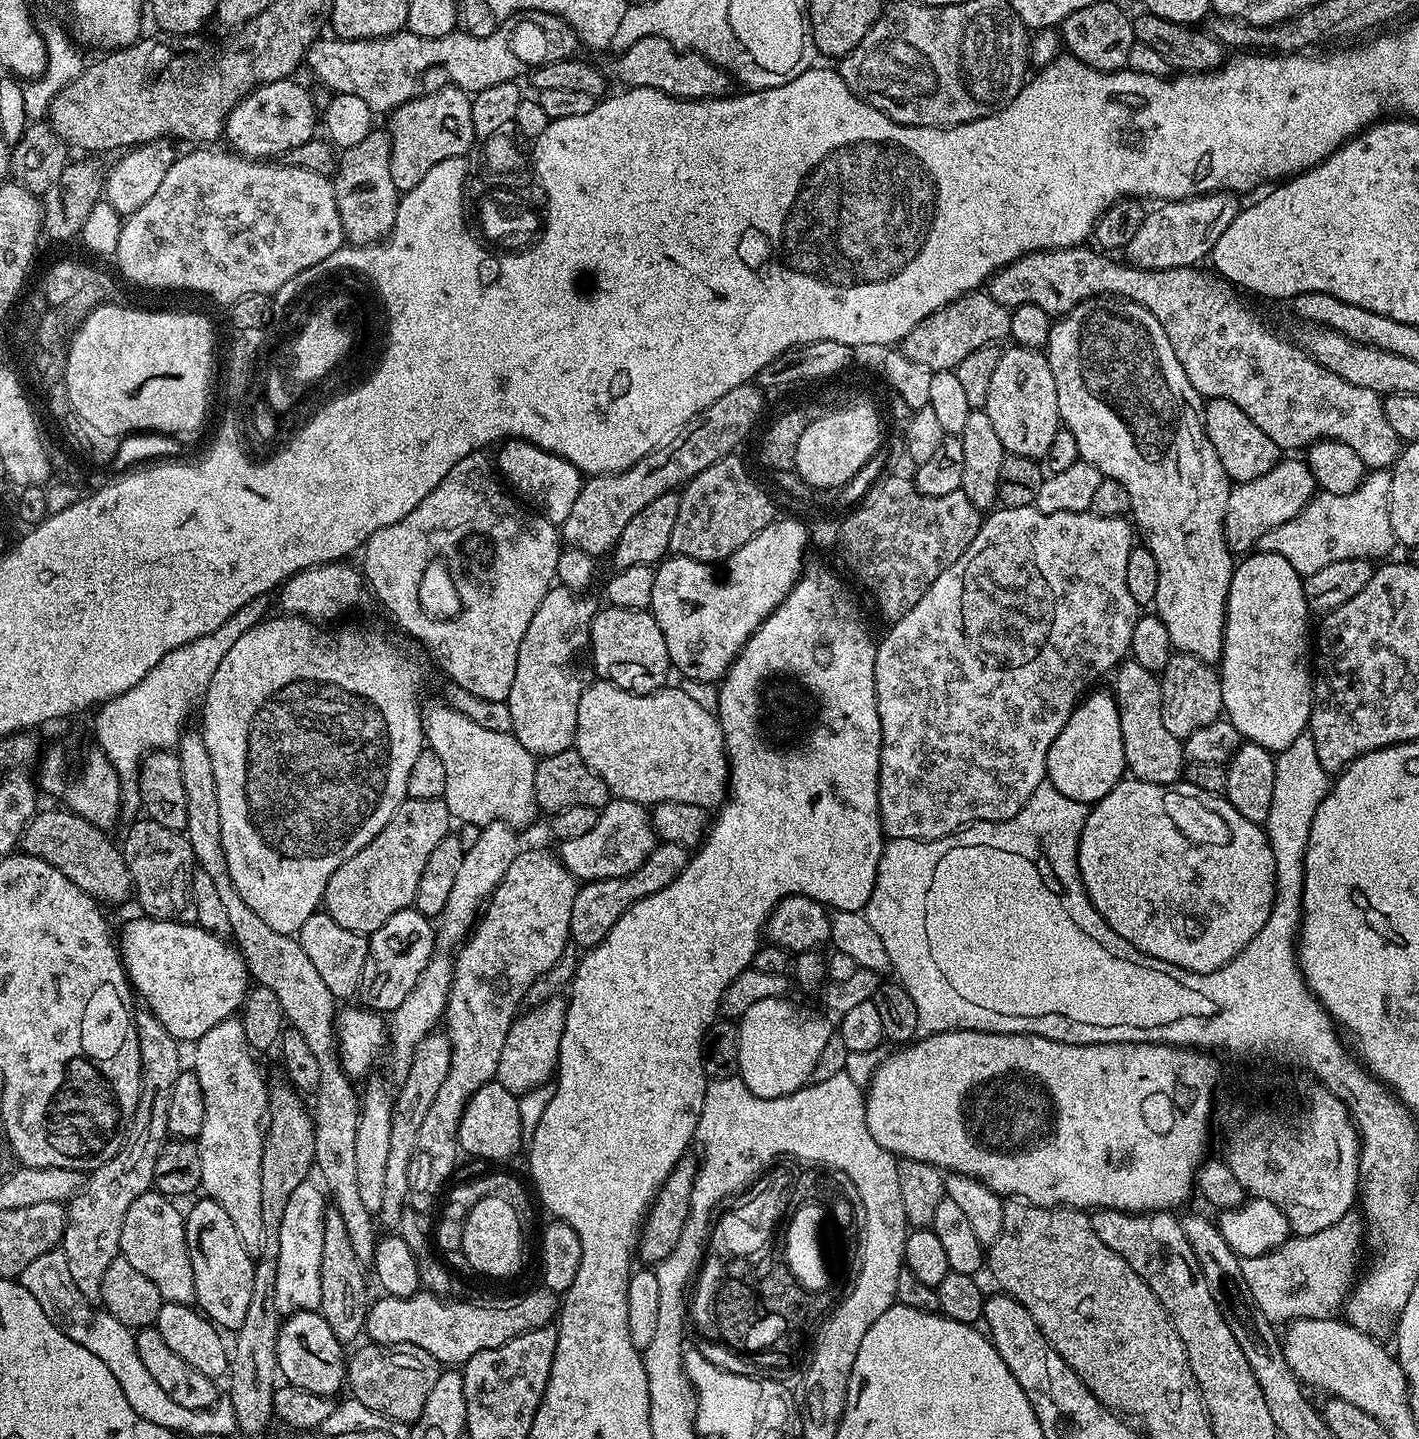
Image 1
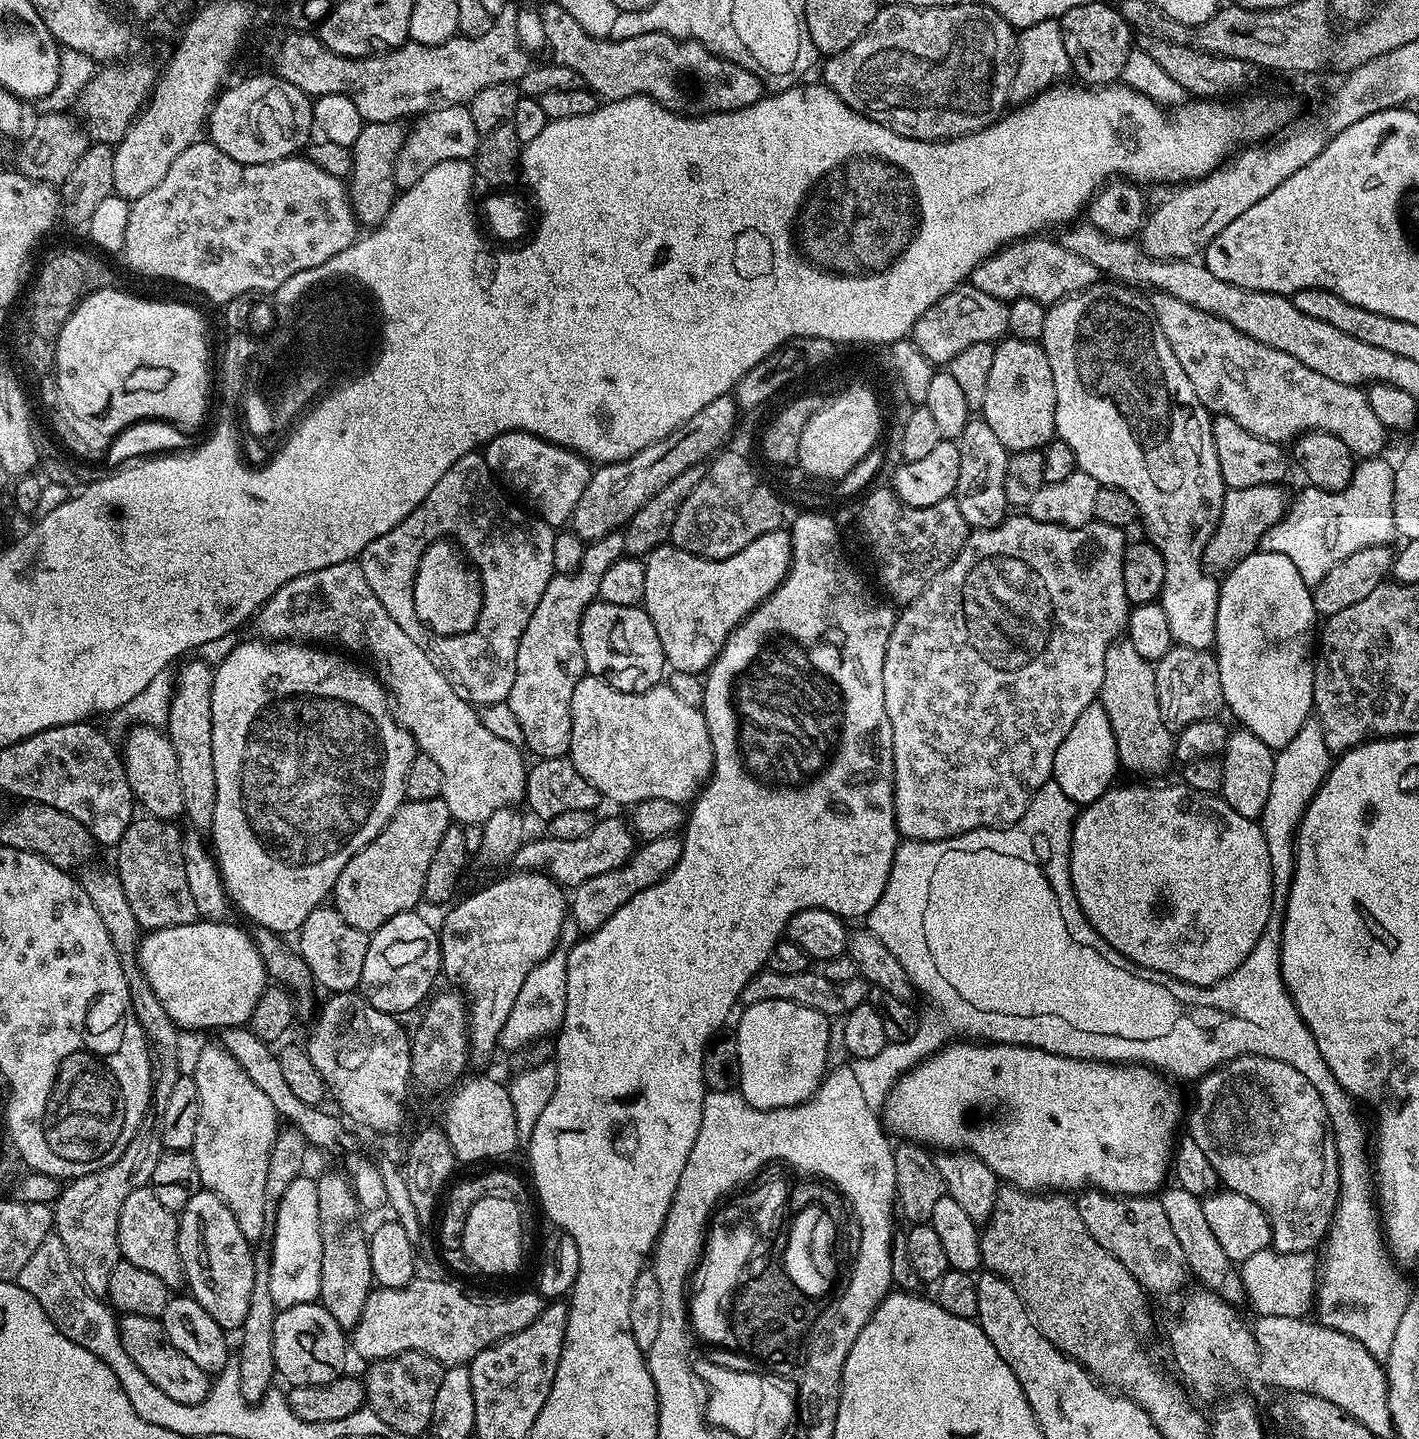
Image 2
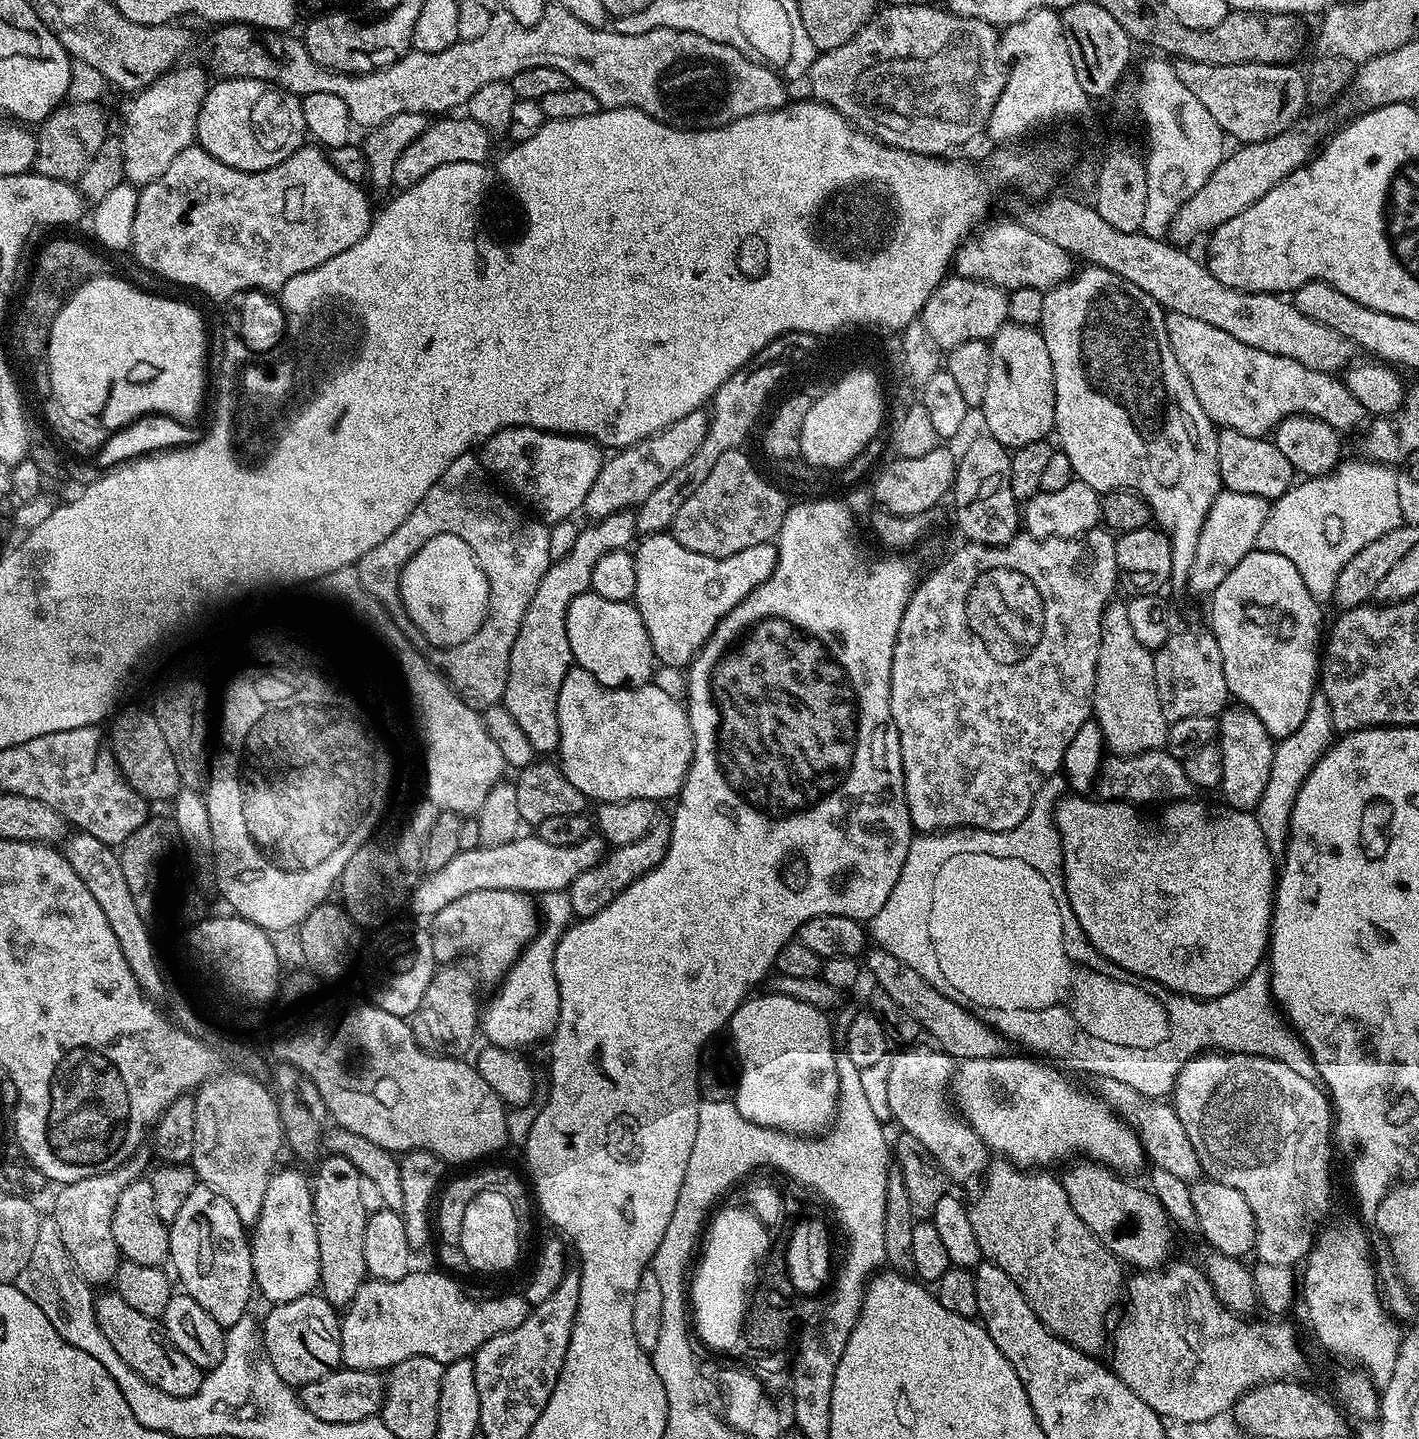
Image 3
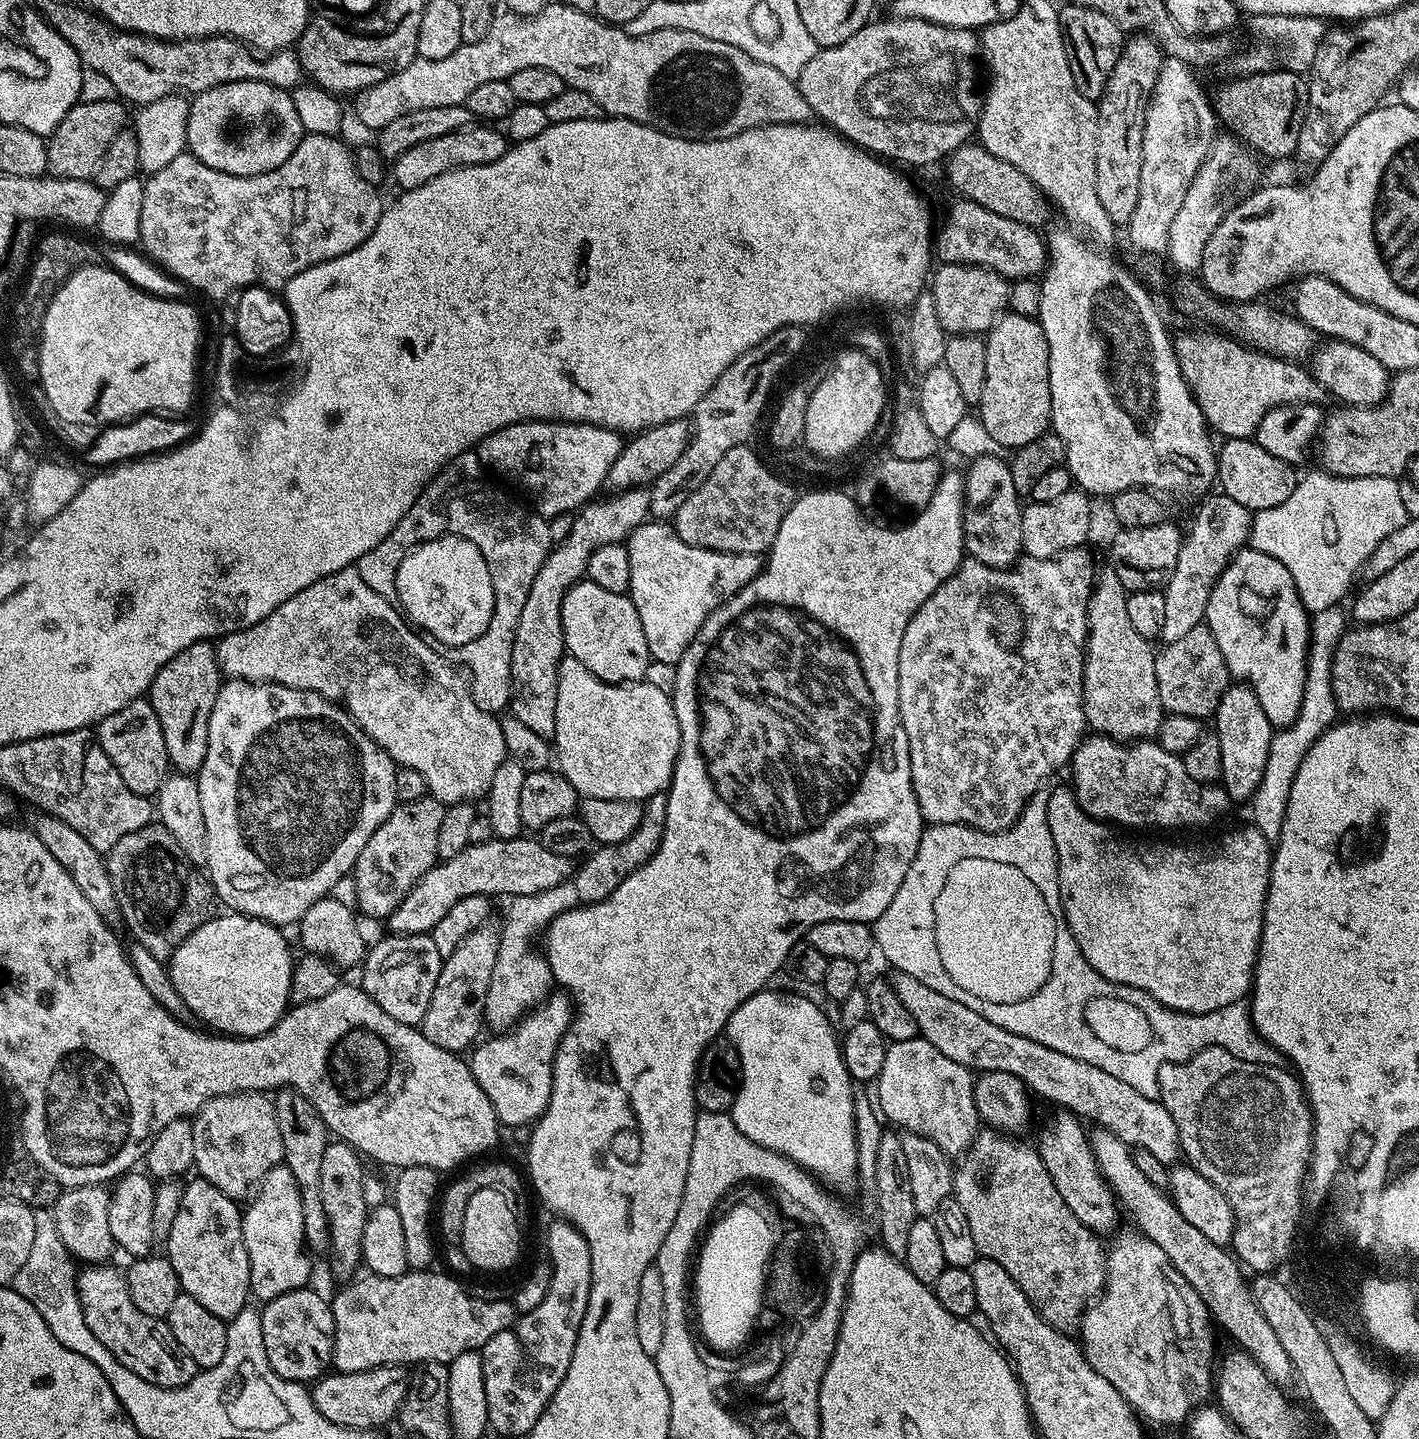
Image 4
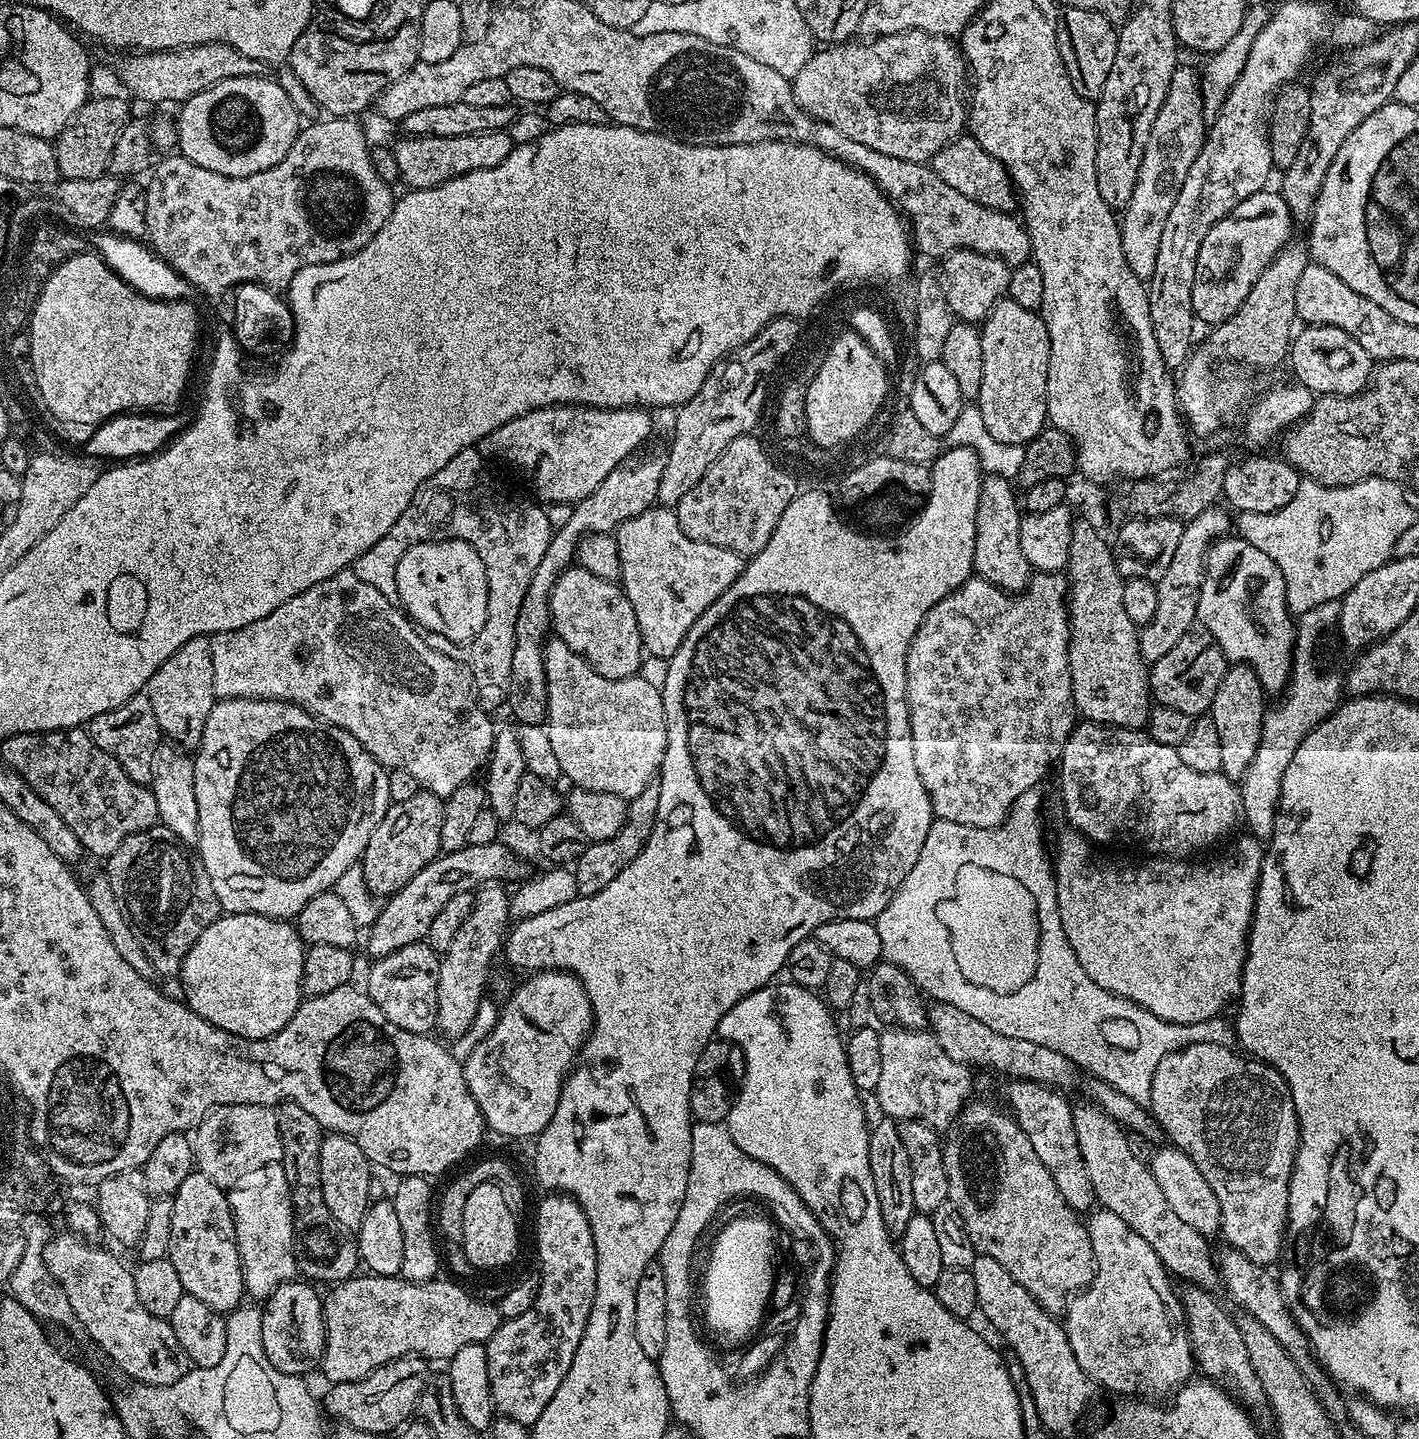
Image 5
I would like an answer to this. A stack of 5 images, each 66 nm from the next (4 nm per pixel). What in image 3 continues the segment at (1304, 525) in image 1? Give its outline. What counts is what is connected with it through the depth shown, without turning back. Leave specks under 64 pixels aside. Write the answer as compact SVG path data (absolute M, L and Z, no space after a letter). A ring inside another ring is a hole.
M1345 459L1327 476L1313 476L1293 483L1288 492L1269 507L1266 522L1262 522L1262 530L1258 530L1256 548L1290 558L1290 562L1298 566L1298 574L1302 574L1302 582L1306 582L1312 597L1321 602L1331 601L1338 574L1342 574L1346 562L1350 562L1362 546L1370 546L1370 542L1402 523L1397 473L1392 473L1395 471L1387 464L1359 459Z

